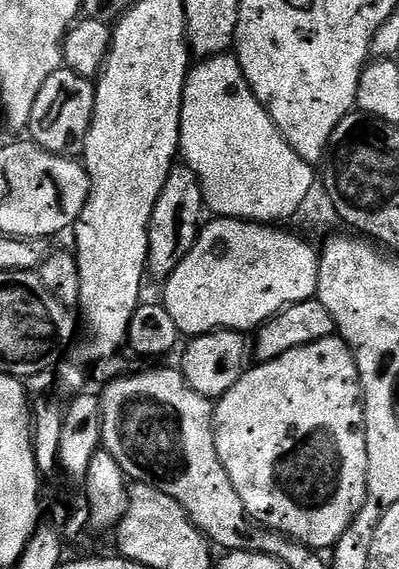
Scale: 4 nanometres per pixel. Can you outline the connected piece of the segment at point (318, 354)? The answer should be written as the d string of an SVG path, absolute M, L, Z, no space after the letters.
M323 338L245 370L238 384L215 403L212 427L218 460L222 460L222 468L226 468L226 476L230 476L230 484L234 484L252 522L314 551L331 551L362 508L368 491L360 373L344 339Z

